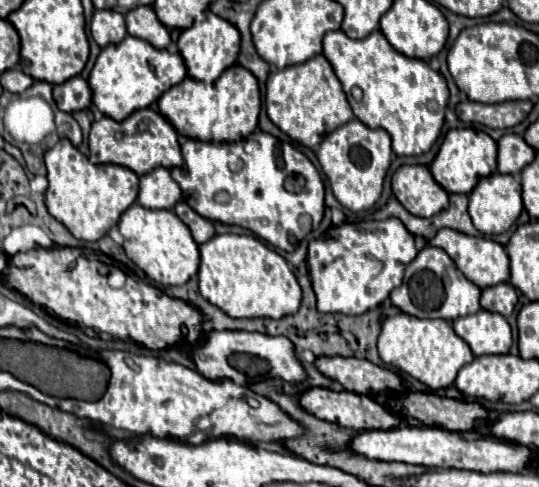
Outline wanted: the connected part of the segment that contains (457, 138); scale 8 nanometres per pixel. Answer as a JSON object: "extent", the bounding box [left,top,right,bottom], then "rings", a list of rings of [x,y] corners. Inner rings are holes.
{"extent":[430,128,496,194],"rings":[[[472,128],[450,130],[444,136],[440,152],[430,164],[434,180],[450,194],[470,194],[476,182],[484,176],[496,172],[496,142],[486,132],[476,132]]]}

